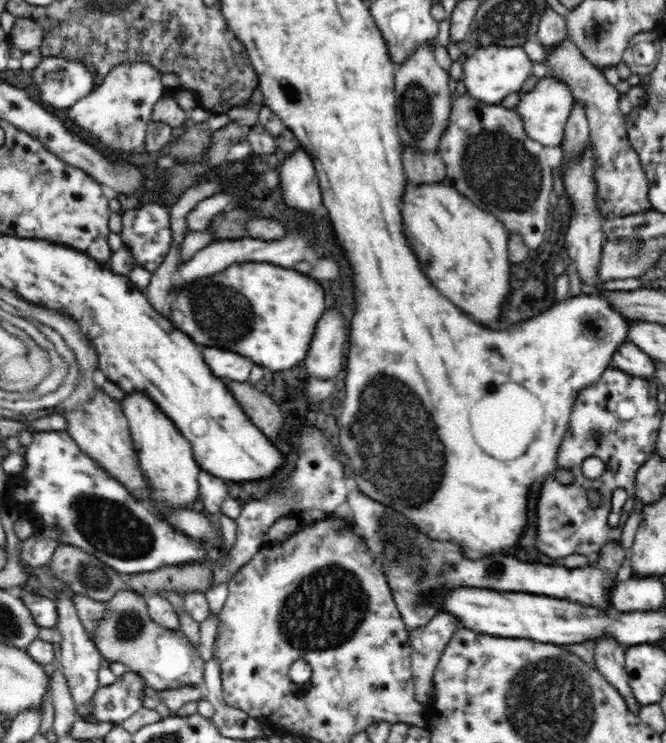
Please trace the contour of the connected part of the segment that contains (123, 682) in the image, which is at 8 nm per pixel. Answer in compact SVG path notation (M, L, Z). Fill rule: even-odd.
M131 670L125 672L122 677L118 676L113 684L96 689L91 698L91 716L96 723L113 722L118 725L124 722L142 708L145 687L140 675Z

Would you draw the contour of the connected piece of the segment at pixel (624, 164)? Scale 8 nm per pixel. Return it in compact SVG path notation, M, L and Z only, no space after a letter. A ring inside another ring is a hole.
M569 38L555 47L546 48L543 61L549 74L569 86L576 101L584 105L589 125L589 143L594 157L594 179L596 179L596 205L600 215L610 214L625 217L644 213L650 208L648 179L639 161L638 153L630 146L625 117L618 108L620 94L601 69L596 68Z

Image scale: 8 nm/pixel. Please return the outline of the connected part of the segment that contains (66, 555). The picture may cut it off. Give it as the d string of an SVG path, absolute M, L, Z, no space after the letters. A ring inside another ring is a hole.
M58 544L50 560L50 570L58 580L68 585L72 592L88 596L94 600L107 602L119 590L126 588L126 573L115 571L110 564L102 562L97 556L88 554L74 545Z

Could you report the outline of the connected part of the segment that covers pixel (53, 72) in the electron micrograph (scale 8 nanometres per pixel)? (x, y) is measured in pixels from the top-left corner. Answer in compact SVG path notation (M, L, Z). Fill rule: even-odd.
M42 56L30 74L41 101L58 110L68 110L96 87L90 69L66 57Z

